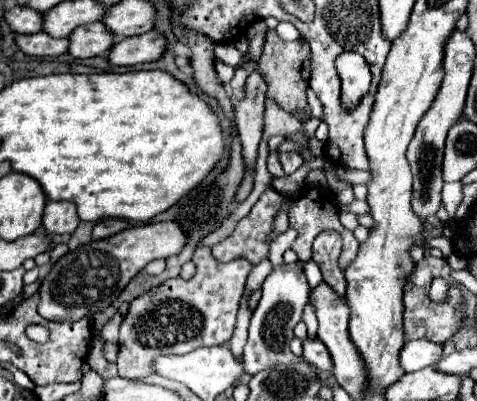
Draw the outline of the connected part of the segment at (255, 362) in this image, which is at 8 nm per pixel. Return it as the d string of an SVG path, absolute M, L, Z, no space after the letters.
M284 264L280 268L274 268L272 274L262 284L262 300L258 308L252 314L250 328L248 328L248 342L244 346L244 368L246 374L256 374L272 364L292 364L300 360L290 352L290 342L294 338L292 330L302 320L302 308L300 298L308 298L310 288L306 276L300 272L296 264Z

